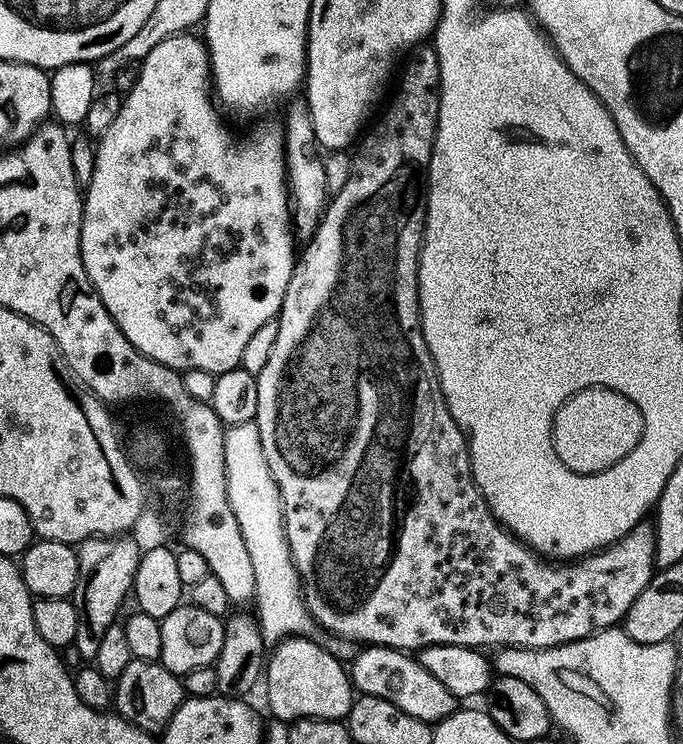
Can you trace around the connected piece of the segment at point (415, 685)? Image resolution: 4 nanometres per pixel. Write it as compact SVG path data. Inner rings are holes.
M367 645L360 650L348 670L353 687L361 694L385 698L394 703L403 713L429 724L440 723L457 711L458 700L446 686L436 680L428 669L424 669L419 659L397 648Z

